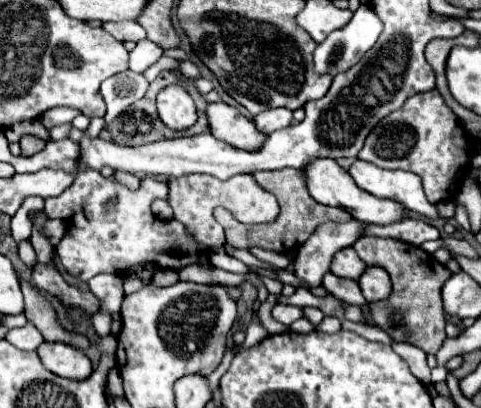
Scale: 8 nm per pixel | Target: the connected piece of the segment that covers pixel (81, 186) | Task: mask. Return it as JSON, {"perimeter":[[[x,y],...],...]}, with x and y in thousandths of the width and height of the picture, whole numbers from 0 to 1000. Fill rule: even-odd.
{"perimeter":[[[170,419],[170,429],[158,429],[154,449],[121,483],[104,483],[91,493],[91,517],[104,537],[121,532],[133,537],[137,547],[146,547],[141,576],[129,581],[129,591],[121,596],[121,630],[133,650],[133,659],[154,674],[166,689],[187,689],[195,674],[208,669],[241,669],[254,674],[262,664],[262,654],[270,650],[287,650],[287,645],[320,645],[337,659],[378,659],[395,645],[432,645],[432,610],[412,605],[391,576],[387,561],[370,547],[370,542],[333,542],[316,527],[312,502],[304,502],[299,493],[291,493],[287,468],[270,468],[258,453],[241,449],[237,434],[216,439],[204,419]],[[241,483],[245,498],[237,512],[220,517],[216,498],[225,488]]]}

